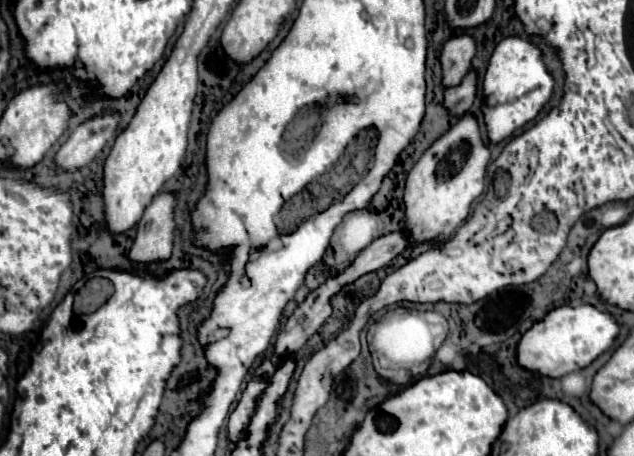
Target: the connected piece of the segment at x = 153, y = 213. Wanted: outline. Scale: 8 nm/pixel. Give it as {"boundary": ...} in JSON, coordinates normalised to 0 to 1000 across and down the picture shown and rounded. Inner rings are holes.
{"boundary":[[[254,421],[241,434],[216,491],[216,518],[203,553],[207,570],[244,575],[270,561],[276,526],[276,447],[279,430],[270,421]]]}

